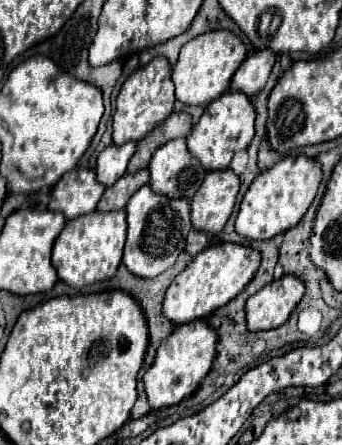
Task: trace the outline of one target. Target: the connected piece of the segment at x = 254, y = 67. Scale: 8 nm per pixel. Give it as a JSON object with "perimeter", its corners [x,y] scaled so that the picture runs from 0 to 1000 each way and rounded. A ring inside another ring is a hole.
{"perimeter":[[[760,110],[731,119],[713,142],[696,151],[678,173],[678,204],[708,204],[725,218],[743,218],[784,182],[784,169],[807,142],[807,119],[789,110]]]}

